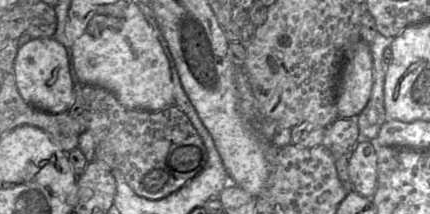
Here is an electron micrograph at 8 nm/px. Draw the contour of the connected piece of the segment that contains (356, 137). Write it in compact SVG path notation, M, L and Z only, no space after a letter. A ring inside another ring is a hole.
M338 118L326 130L326 141L332 155L350 154L360 141L359 127L354 119Z

